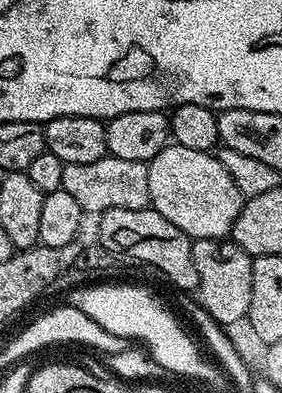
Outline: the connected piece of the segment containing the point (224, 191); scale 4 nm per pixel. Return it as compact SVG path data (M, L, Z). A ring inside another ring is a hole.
M170 144L148 164L147 188L149 206L167 216L175 228L182 230L190 240L224 238L232 235L233 225L245 203L245 195L235 188L235 180L213 152L195 152Z

